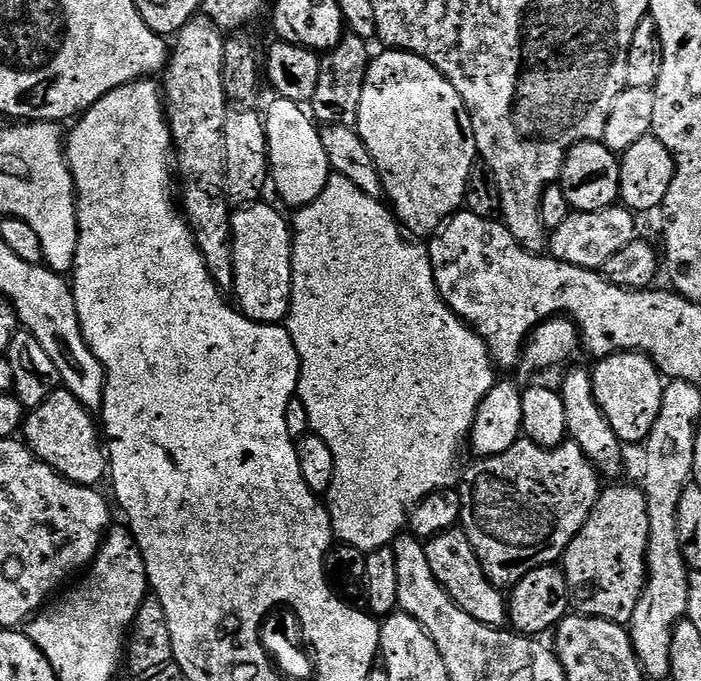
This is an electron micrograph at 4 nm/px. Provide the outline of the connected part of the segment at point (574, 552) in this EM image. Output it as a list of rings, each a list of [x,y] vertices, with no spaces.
[[[608,486],[601,491],[590,518],[564,551],[562,571],[579,615],[627,625],[644,595],[648,578],[650,514],[648,498],[639,487],[616,487],[620,486]]]

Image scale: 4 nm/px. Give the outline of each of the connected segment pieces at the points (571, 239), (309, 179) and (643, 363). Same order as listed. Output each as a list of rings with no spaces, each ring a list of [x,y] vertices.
[[[623,206],[600,209],[597,212],[577,212],[569,214],[565,221],[550,232],[550,252],[557,260],[565,264],[573,264],[579,268],[603,269],[610,258],[637,239],[637,217]]]
[[[266,116],[264,129],[268,135],[268,166],[270,180],[276,184],[276,192],[292,207],[292,210],[305,208],[310,202],[322,194],[330,175],[327,154],[322,146],[320,128],[313,132],[304,132],[304,124],[300,124],[298,132],[292,132],[288,122],[282,116]]]
[[[638,351],[605,356],[597,364],[600,365],[591,369],[594,398],[606,422],[614,426],[614,434],[618,434],[621,445],[643,445],[654,430],[654,424],[658,422],[658,414],[662,410],[665,377],[661,376],[651,356]]]

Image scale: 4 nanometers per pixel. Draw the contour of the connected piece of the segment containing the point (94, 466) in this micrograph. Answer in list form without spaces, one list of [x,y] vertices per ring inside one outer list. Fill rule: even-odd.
[[[61,386],[50,394],[50,398],[46,398],[46,402],[42,402],[25,415],[22,425],[22,440],[38,459],[46,462],[46,466],[50,466],[59,476],[64,476],[75,484],[96,486],[99,485],[98,482],[103,476],[105,479],[109,466],[101,431],[98,429],[97,421],[95,424],[92,420],[95,420],[93,413],[89,412],[86,406],[82,406],[82,402],[78,402],[78,398],[74,398],[74,394],[70,394]]]

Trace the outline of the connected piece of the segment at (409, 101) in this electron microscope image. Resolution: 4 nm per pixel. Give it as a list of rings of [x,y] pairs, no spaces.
[[[384,50],[377,60],[375,57],[368,65],[354,129],[374,160],[387,203],[397,221],[409,233],[435,237],[465,207],[469,185],[474,180],[472,167],[478,164],[472,115],[462,94],[454,90],[452,83],[429,60],[423,60],[413,52],[399,50]]]

